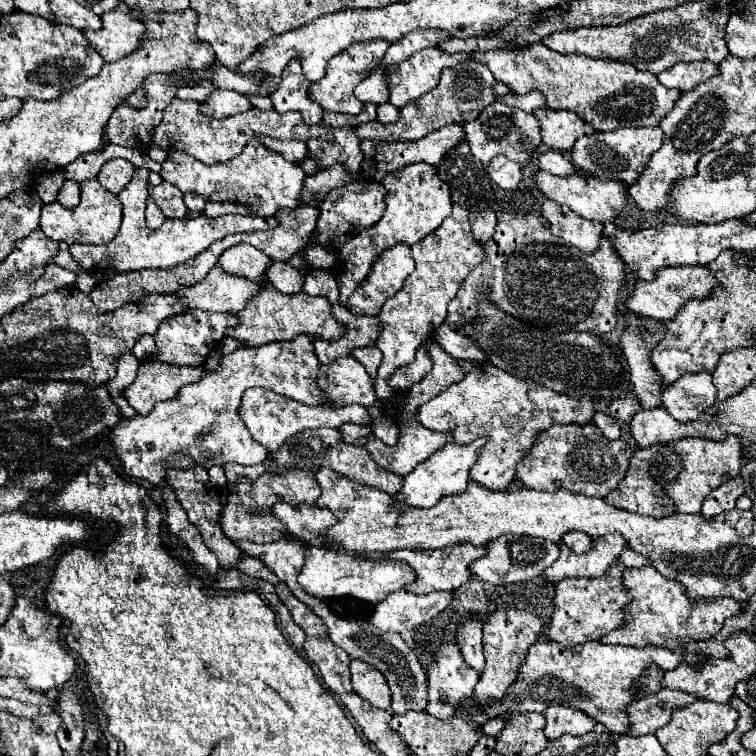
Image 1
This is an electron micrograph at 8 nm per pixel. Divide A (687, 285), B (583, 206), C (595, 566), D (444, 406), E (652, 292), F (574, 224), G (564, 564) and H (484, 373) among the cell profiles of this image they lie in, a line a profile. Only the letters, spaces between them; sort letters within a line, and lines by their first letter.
A E
B
C G
D H
F

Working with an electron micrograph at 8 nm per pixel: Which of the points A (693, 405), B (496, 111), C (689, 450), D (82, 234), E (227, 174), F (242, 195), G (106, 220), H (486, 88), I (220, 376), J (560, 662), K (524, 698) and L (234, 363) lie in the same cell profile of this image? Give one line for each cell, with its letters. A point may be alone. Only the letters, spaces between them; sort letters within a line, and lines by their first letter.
A
B
C
D G
E F
H
I L
J K

